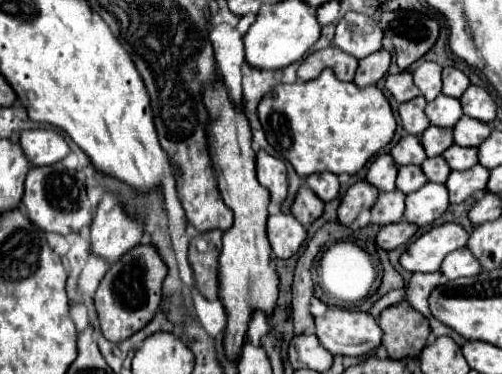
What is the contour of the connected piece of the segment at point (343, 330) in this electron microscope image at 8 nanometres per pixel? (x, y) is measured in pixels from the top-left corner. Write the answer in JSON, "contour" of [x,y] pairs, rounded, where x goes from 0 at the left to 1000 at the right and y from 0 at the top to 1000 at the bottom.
{"contour":[[[651,826],[643,848],[627,853],[627,896],[635,901],[639,922],[655,933],[663,949],[727,949],[759,922],[763,880],[755,874],[751,853],[739,837],[715,837],[695,826]]]}

